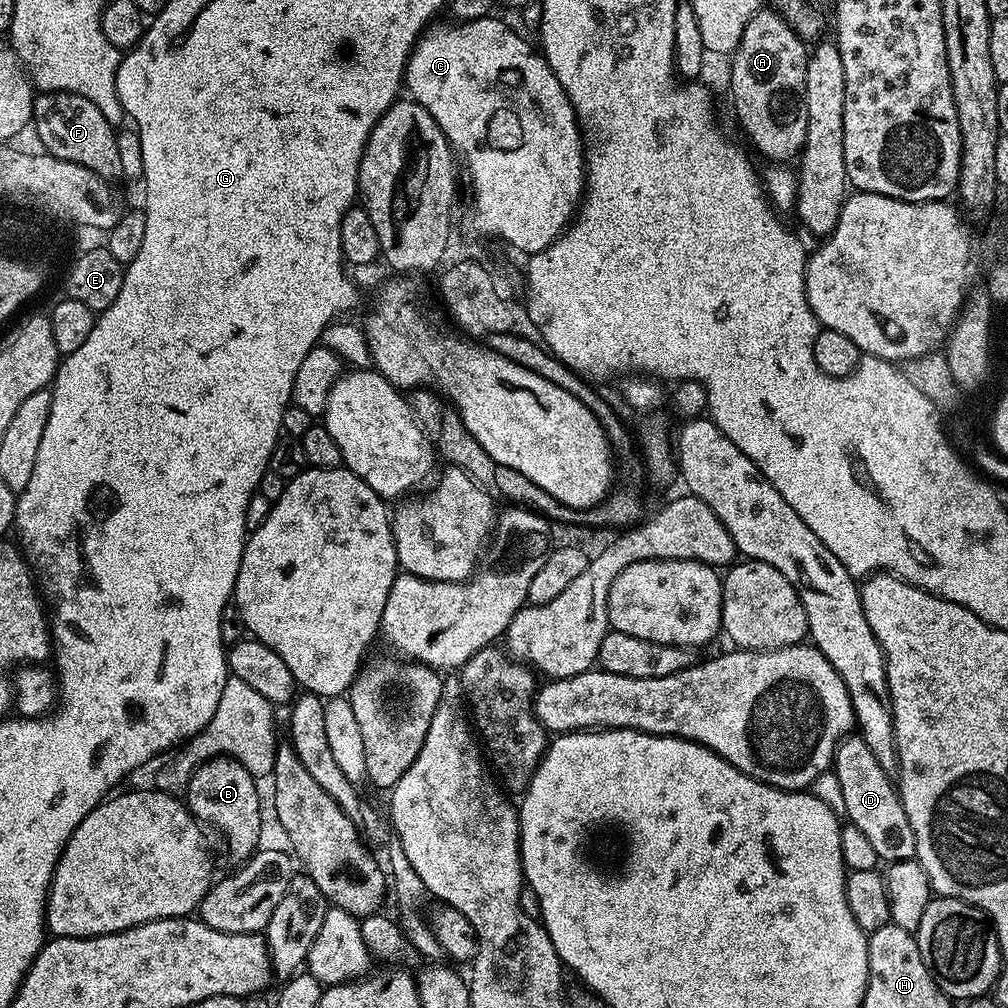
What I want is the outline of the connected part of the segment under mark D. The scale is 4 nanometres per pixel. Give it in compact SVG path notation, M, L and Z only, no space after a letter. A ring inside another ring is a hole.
M849 734L841 740L832 759L831 771L838 776L839 785L842 786L843 801L846 802L844 816L847 823L862 830L863 836L874 845L874 854L878 854L881 861L888 864L913 859L916 854L916 839L910 826L910 818L906 818L906 810L900 801L897 785L890 773L882 770L882 766L878 766L878 758L874 758L870 746L866 746L866 742L859 734Z

